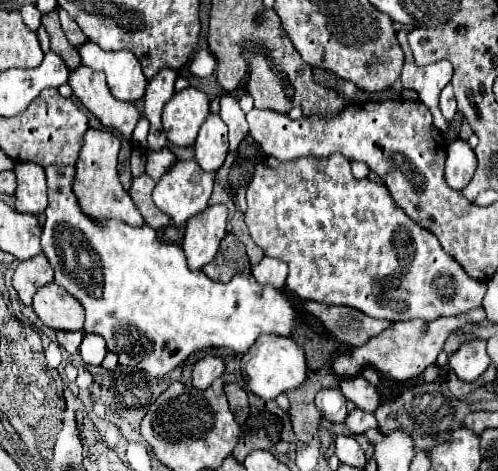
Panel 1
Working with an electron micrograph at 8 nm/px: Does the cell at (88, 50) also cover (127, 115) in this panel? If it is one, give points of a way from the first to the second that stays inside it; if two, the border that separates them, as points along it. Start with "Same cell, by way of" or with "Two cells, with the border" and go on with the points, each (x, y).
Two cells, with the border (81, 63), (89, 66), (92, 70), (104, 72), (110, 92), (118, 100), (134, 103)

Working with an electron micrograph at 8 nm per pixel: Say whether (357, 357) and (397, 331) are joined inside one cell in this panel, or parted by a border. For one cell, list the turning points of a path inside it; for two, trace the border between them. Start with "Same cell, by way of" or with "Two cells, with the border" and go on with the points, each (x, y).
Same cell, by way of (375, 343)

